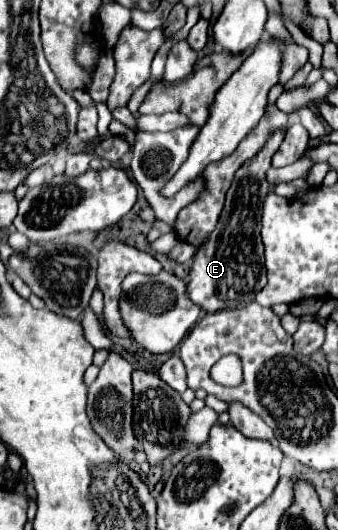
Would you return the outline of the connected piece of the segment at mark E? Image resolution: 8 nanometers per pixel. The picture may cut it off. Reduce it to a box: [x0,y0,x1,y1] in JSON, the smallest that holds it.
[187,131,285,313]

